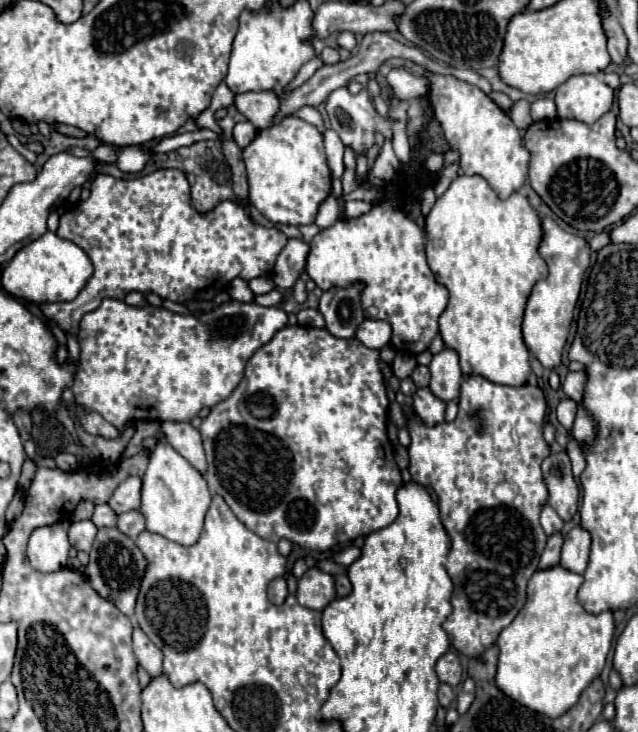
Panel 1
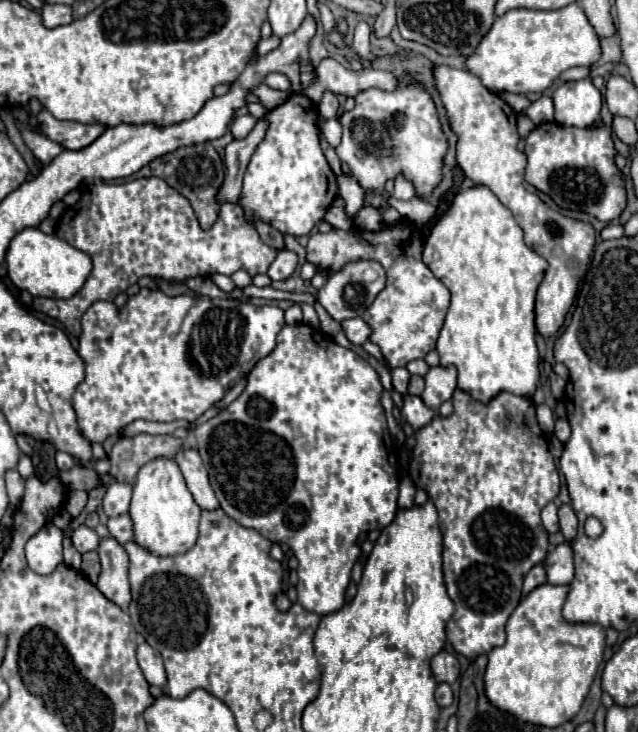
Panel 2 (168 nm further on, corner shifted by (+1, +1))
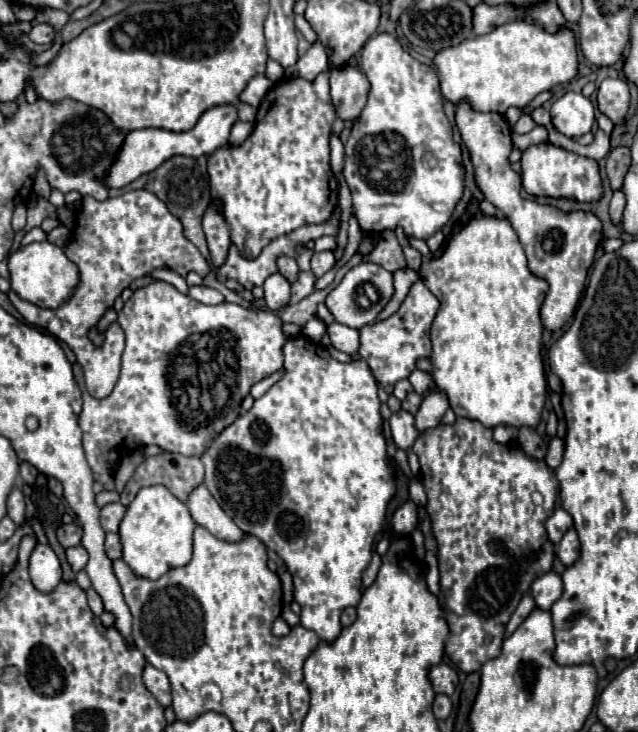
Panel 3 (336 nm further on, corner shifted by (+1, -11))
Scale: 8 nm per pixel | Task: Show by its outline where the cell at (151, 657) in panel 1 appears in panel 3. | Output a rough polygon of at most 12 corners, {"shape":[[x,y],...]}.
{"shape":[[146,664],[144,684],[162,706],[172,704],[170,682]]}

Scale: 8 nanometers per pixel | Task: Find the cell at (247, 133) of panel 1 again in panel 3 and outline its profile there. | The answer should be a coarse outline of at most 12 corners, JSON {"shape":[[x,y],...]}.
{"shape":[[240,122],[232,126],[230,144],[242,144],[250,136],[252,122]]}

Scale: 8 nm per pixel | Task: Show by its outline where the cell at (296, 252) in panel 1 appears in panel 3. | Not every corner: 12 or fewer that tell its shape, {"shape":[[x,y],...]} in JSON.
{"shape":[[282,274],[264,282],[266,306],[280,312],[290,302],[290,282]]}

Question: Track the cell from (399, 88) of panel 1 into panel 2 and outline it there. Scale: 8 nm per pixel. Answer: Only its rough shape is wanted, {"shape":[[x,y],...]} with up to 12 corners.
{"shape":[[324,58],[304,96],[320,104],[324,92],[356,96],[368,88],[394,92],[386,70],[346,70]]}

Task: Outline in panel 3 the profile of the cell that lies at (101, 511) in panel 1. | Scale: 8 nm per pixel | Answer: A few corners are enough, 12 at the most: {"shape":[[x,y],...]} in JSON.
{"shape":[[76,522],[64,524],[56,536],[64,548],[78,546],[82,528]]}

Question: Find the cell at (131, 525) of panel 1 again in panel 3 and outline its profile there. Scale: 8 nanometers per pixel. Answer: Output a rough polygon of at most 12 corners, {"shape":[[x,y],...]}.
{"shape":[[106,534],[106,556],[118,560],[122,544],[118,534]]}

